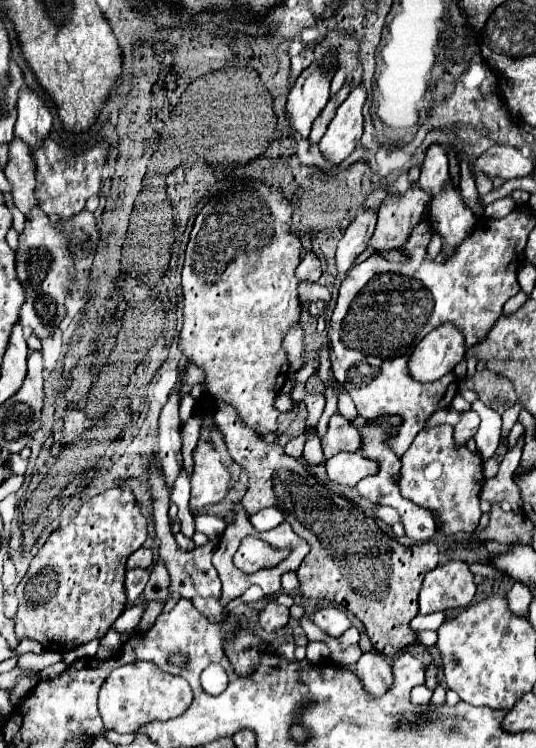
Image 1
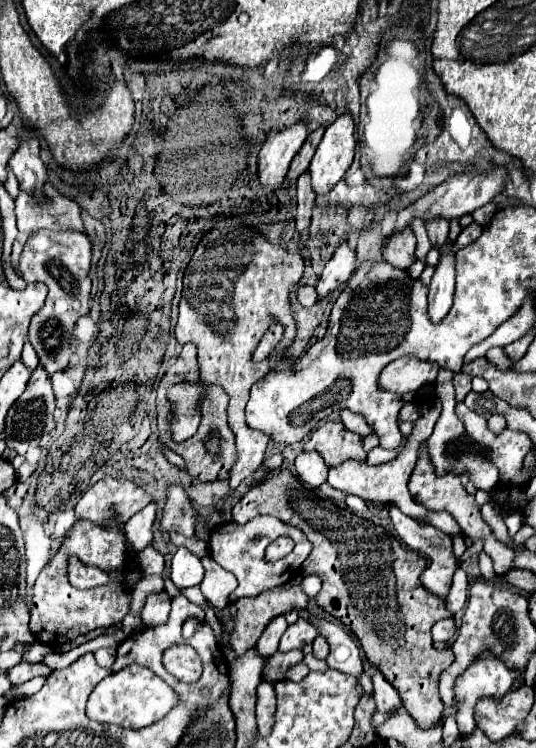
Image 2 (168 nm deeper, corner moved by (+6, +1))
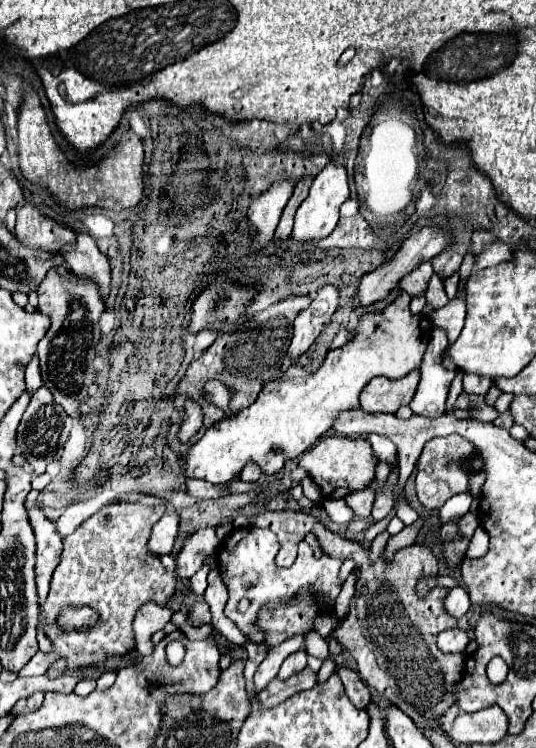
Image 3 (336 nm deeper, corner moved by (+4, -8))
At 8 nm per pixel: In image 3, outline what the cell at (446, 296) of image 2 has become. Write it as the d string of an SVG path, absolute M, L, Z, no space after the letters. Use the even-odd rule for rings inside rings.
M441 327L433 329L431 341L427 345L427 353L421 365L421 383L411 401L411 409L417 415L425 417L441 417L445 413L445 399L449 393L449 385L455 377L453 371L445 371L441 353L447 347L447 331Z

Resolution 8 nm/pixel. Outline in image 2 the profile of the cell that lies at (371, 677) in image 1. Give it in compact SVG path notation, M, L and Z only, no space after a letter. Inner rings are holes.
M381 672L373 676L373 686L375 686L377 710L383 714L395 714L401 708L401 698L395 692L395 688L381 676Z

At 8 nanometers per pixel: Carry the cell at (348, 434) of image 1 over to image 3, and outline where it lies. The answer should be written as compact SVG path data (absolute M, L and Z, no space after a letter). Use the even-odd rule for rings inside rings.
M331 435L323 437L315 447L299 457L299 467L303 467L315 483L323 489L323 499L341 499L353 491L365 489L375 477L377 457L371 451L371 445L363 437L341 437Z

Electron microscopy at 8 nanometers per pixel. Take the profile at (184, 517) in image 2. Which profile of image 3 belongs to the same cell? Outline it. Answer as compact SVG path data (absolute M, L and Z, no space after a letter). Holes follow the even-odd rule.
M197 529L197 533L189 533L189 537L185 537L183 547L177 555L179 577L183 581L189 579L201 567L203 559L217 551L217 545L219 541L215 529Z

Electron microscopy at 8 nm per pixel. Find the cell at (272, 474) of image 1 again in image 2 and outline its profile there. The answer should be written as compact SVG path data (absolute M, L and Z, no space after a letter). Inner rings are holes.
M279 470L261 484L251 486L231 514L235 522L269 514L307 534L313 550L307 564L303 564L303 574L321 576L323 588L315 596L319 606L337 620L341 616L349 620L349 628L357 636L369 664L395 686L417 728L429 730L437 726L443 720L437 680L455 656L451 650L433 648L431 626L437 618L453 614L445 608L445 600L429 594L419 580L427 568L427 558L407 548L385 528L333 506L331 500L319 498L315 492L307 492L289 470Z

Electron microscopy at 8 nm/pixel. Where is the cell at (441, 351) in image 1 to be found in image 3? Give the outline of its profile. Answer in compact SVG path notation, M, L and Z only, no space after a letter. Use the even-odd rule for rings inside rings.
M411 371L401 379L373 377L369 385L361 391L361 409L367 413L397 413L399 407L411 403L419 379L419 371Z

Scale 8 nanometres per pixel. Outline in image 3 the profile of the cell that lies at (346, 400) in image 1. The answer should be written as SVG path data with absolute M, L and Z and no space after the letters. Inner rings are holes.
M378 461L376 466L376 479L377 479L377 489L375 491L379 491L383 489L383 485L385 484L385 481L390 473L390 466L388 463L383 461Z

